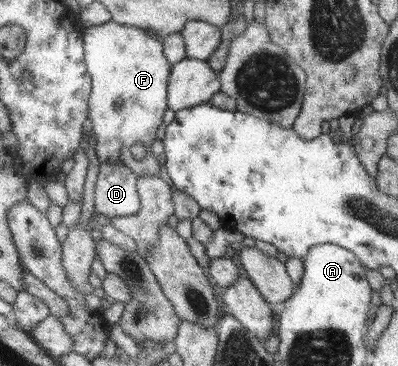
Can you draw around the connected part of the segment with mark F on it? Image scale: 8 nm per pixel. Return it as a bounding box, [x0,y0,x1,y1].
[84,20,172,164]

